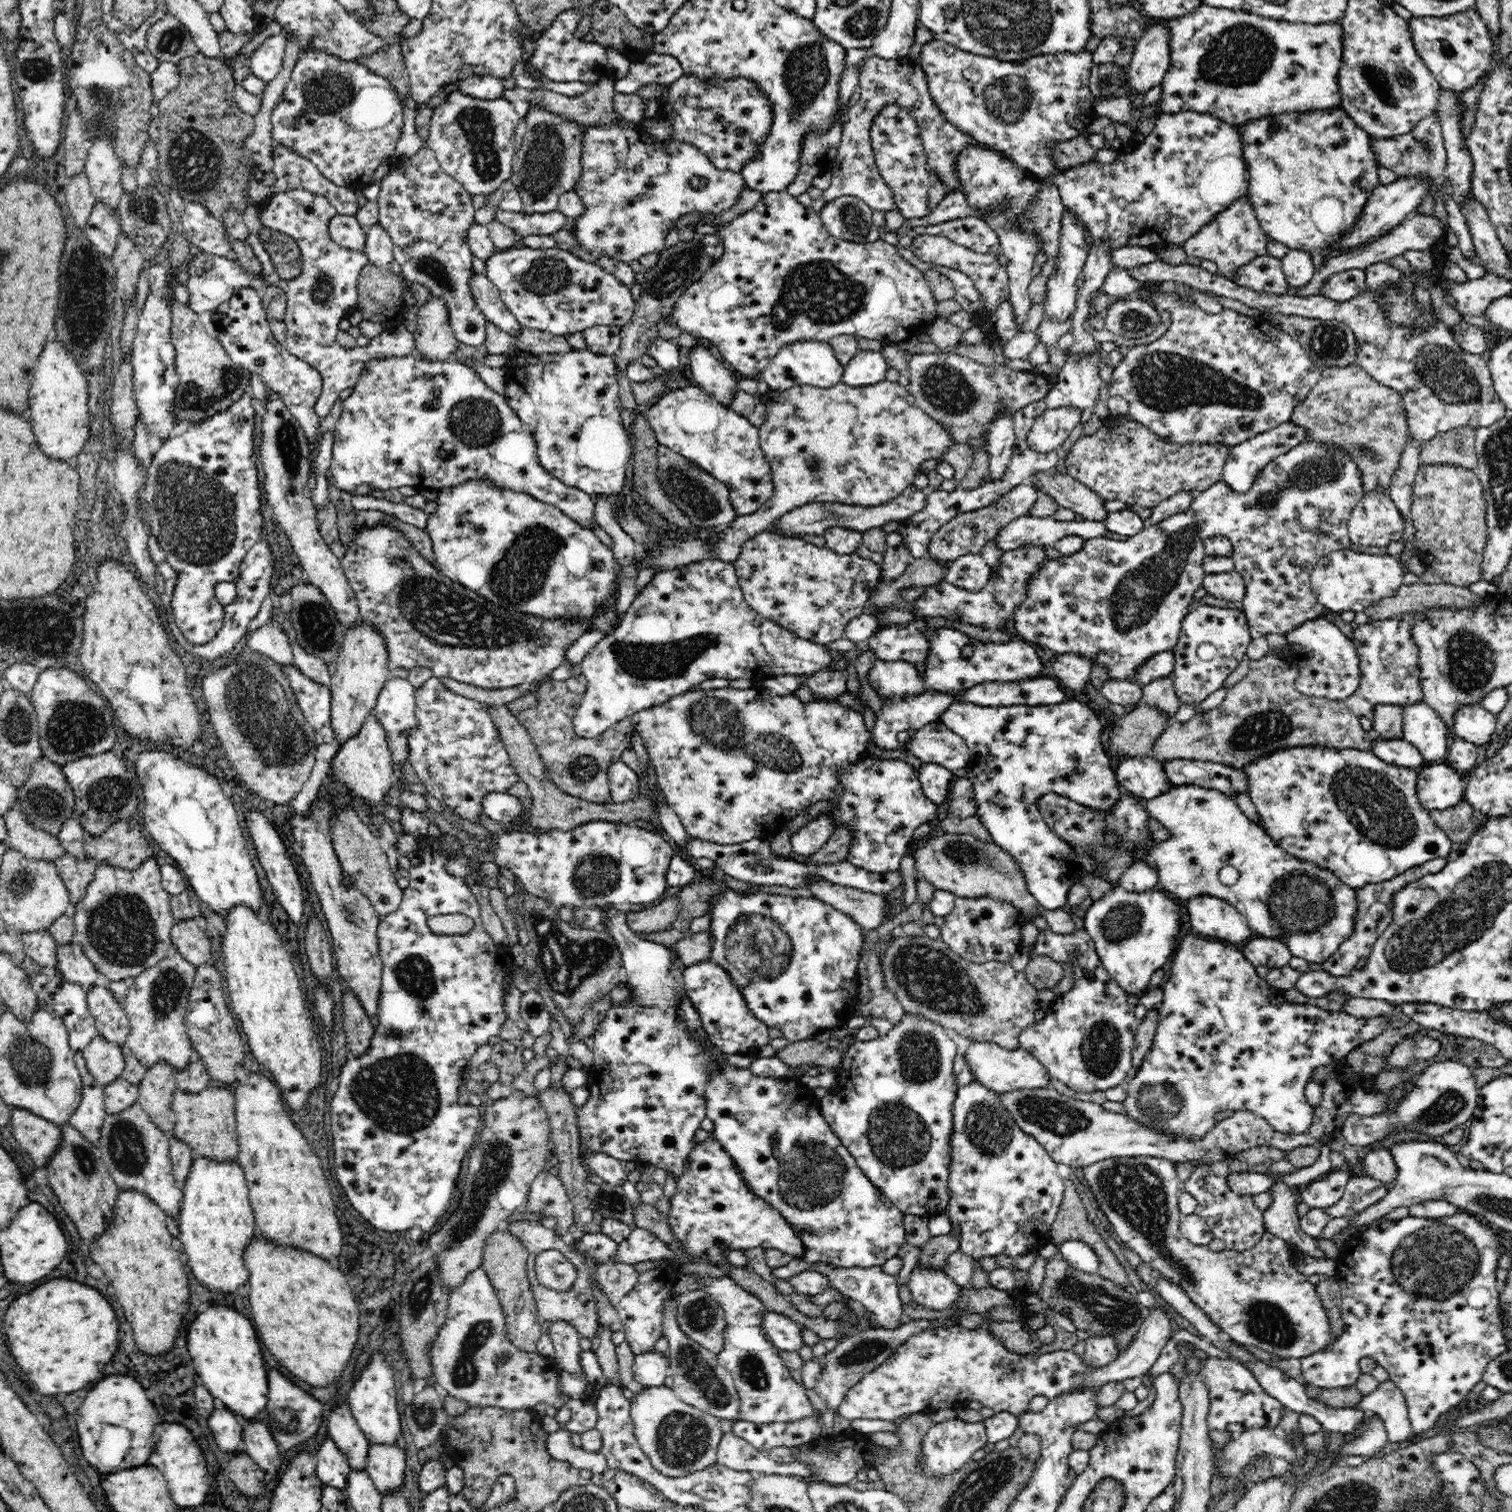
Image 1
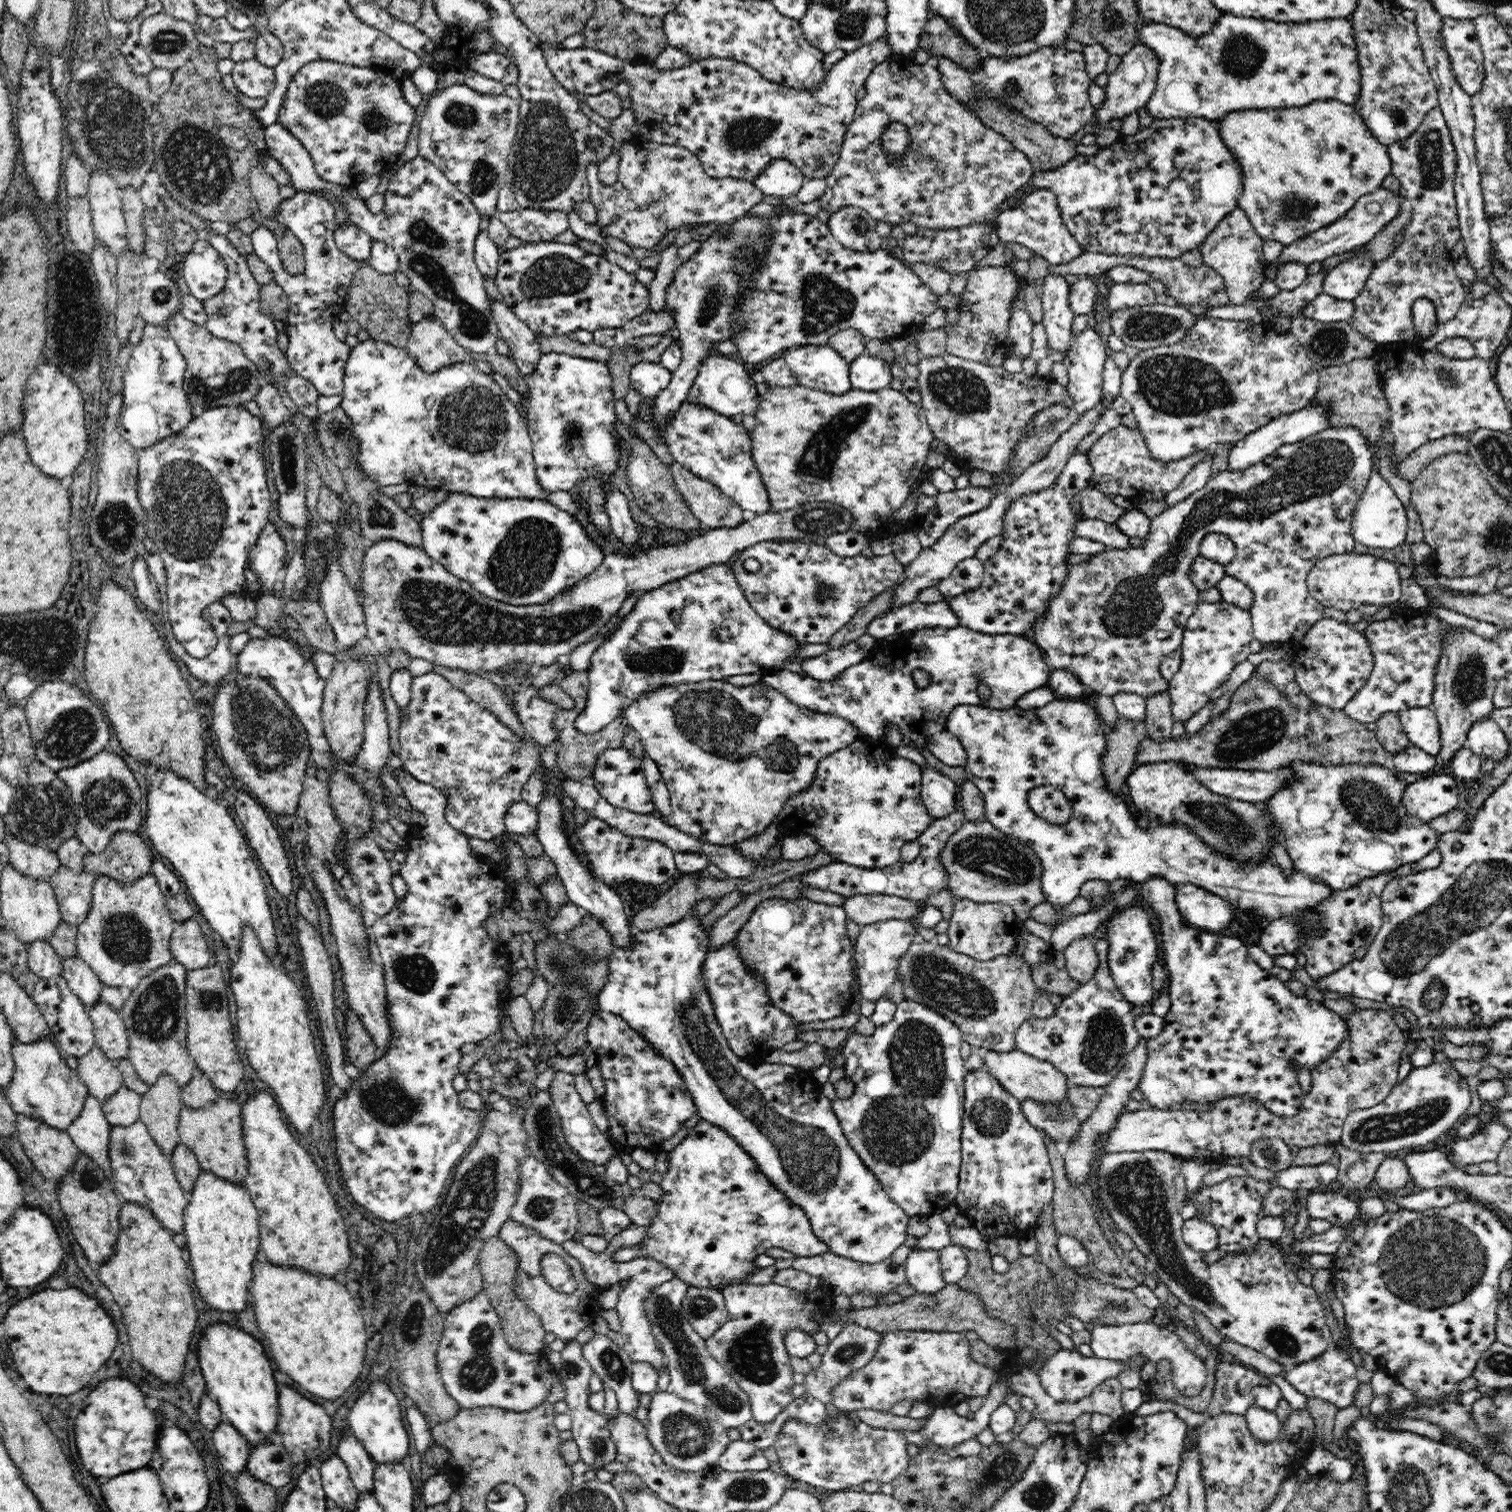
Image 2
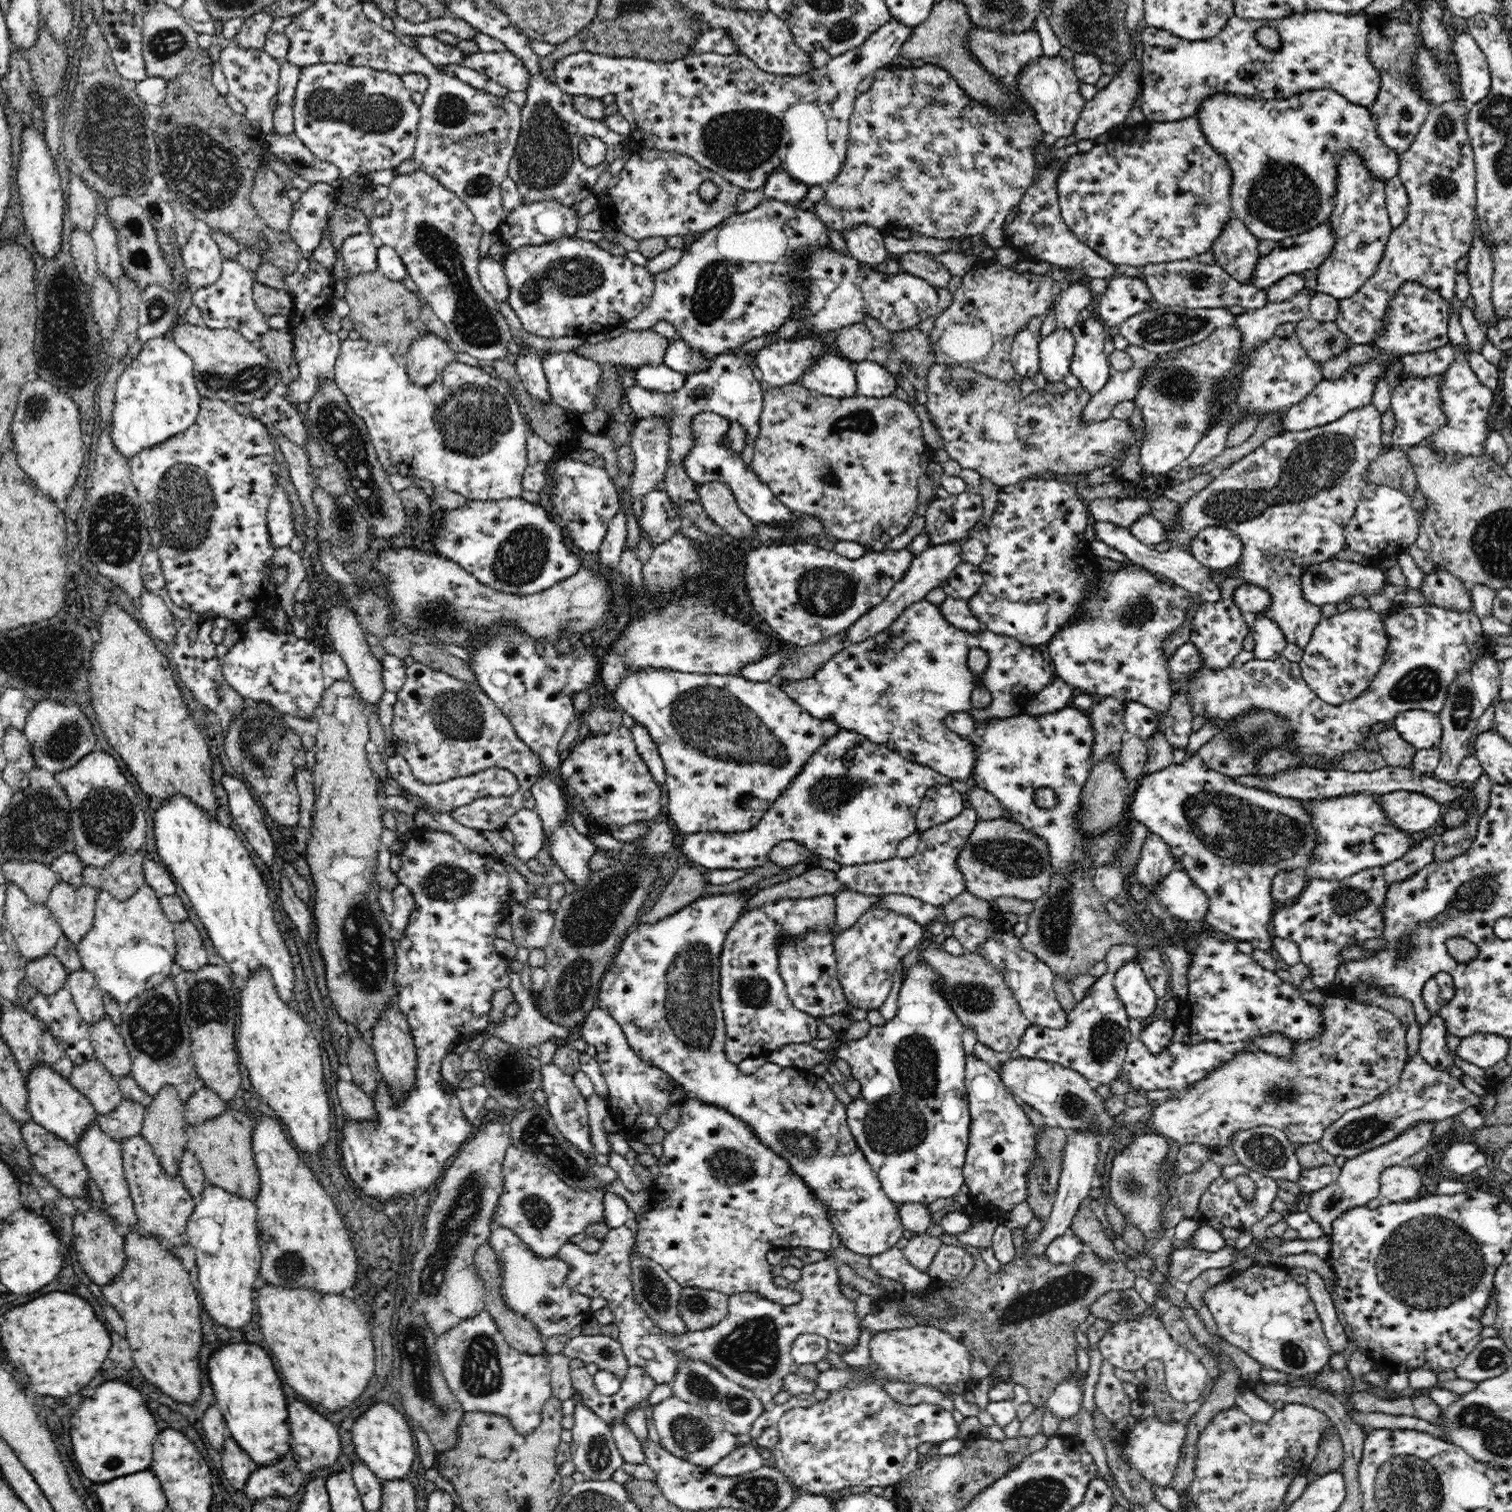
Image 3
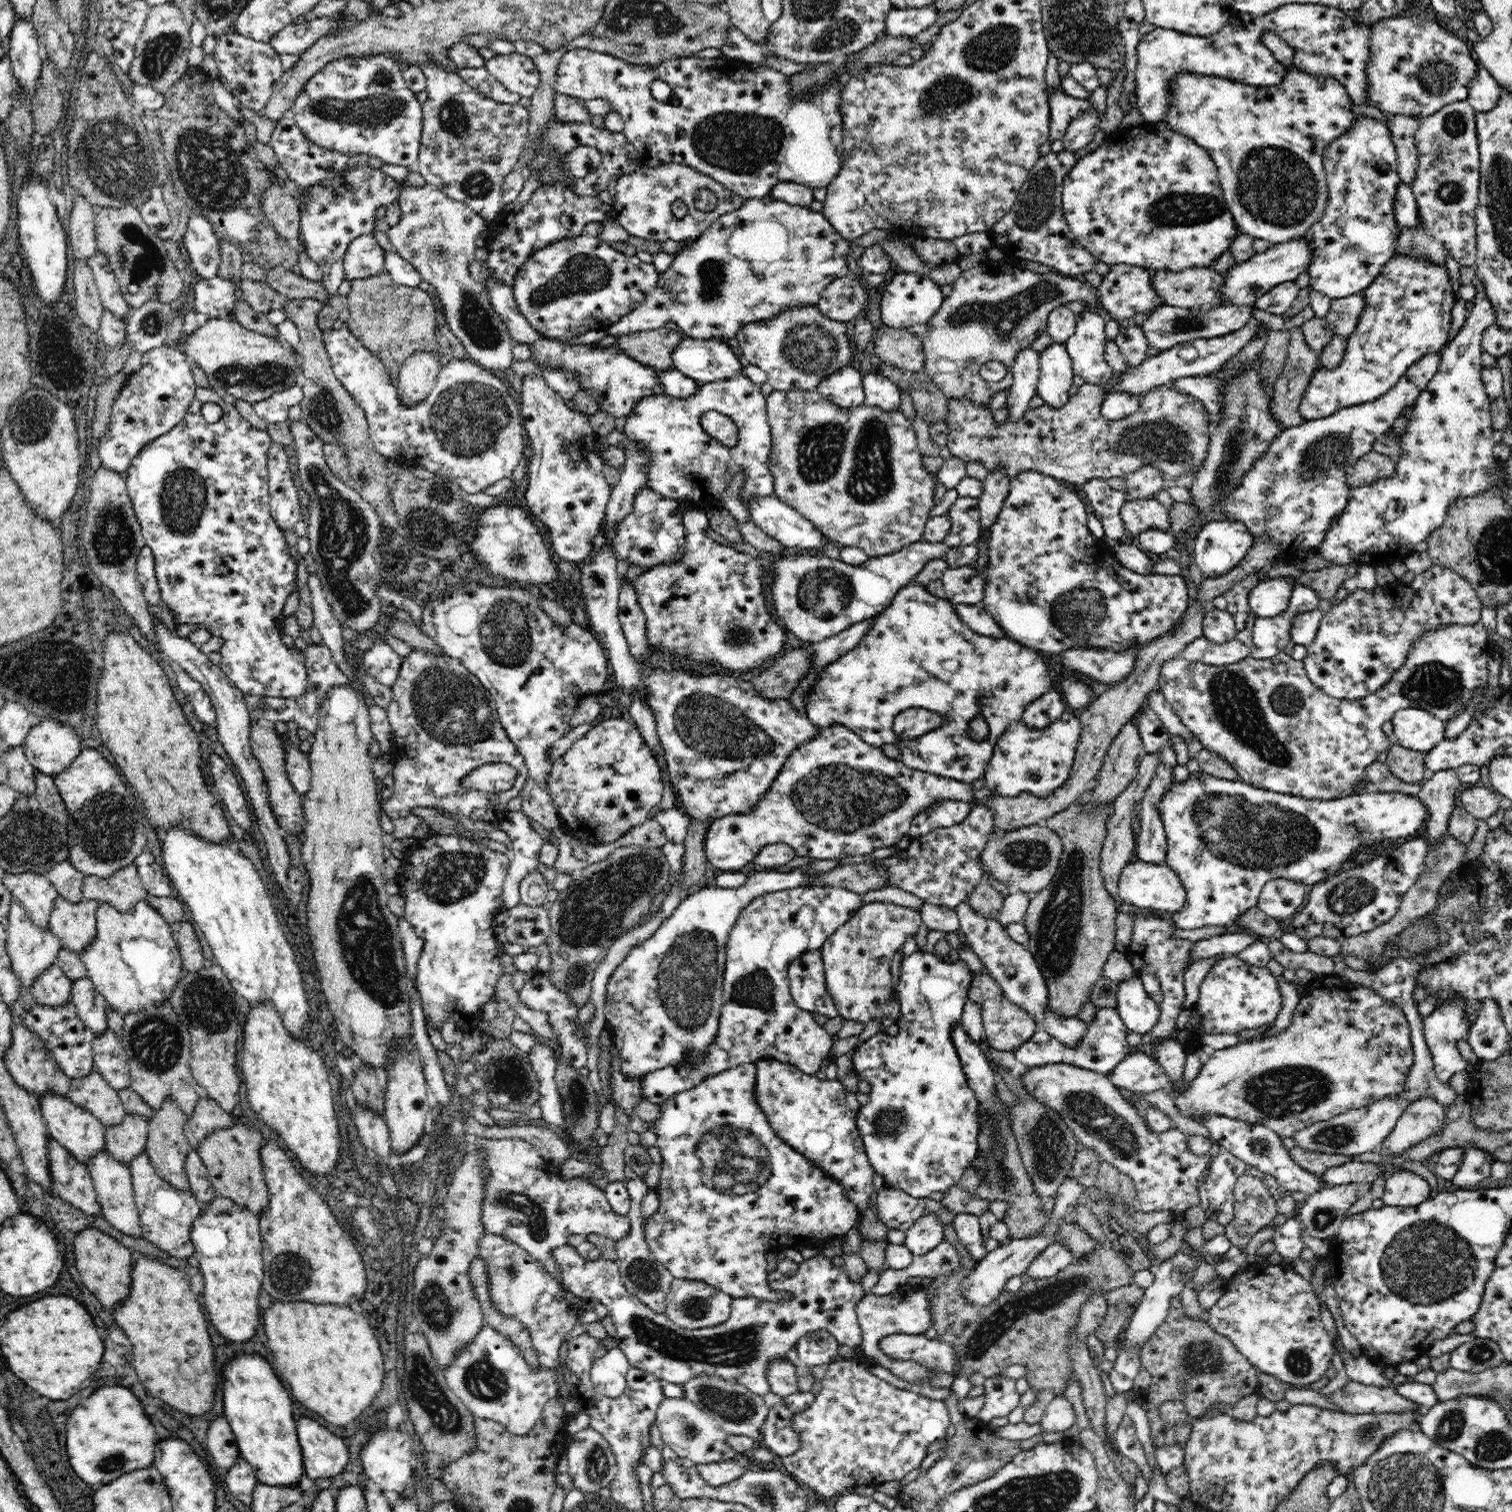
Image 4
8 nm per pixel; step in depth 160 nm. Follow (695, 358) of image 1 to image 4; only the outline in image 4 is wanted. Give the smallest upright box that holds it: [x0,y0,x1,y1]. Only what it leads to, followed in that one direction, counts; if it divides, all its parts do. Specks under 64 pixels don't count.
[623,371,775,512]

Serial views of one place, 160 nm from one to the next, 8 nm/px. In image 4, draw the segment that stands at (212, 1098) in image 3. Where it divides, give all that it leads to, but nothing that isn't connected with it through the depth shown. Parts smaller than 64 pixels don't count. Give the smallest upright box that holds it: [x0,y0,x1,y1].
[184,1098,232,1150]

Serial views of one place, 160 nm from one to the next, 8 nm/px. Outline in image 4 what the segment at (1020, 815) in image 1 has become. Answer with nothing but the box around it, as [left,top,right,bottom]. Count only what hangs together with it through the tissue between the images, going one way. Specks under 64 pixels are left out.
[894,709,1082,798]

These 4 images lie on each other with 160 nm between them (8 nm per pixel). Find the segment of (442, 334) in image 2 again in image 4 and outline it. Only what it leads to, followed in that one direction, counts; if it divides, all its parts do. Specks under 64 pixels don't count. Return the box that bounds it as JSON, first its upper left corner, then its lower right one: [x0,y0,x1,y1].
[396,351,441,405]

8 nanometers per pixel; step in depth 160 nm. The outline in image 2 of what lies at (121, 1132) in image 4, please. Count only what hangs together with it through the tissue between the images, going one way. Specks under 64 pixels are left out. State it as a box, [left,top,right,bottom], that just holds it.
[102,1086,141,1126]

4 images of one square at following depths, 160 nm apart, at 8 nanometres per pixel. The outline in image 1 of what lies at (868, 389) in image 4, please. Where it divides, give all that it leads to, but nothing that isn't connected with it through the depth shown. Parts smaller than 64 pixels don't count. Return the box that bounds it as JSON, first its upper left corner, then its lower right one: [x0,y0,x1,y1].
[842,350,889,387]

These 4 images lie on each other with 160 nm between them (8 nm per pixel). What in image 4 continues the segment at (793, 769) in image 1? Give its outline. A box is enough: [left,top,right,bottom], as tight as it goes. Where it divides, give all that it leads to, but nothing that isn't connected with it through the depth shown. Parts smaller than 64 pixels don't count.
[581,440,820,821]

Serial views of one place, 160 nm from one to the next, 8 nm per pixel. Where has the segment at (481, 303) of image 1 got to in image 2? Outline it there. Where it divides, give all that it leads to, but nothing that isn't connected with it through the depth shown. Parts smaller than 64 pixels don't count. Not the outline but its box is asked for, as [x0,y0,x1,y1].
[490,299,543,376]

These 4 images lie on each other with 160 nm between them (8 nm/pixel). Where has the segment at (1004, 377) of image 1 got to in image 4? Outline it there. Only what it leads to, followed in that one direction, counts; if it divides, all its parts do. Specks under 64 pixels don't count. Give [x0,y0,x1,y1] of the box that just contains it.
[947,384,1212,489]

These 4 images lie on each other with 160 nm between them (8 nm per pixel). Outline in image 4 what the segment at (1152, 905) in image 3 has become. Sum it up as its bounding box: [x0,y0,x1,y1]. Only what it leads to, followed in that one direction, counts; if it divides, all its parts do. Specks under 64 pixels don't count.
[1108,955,1282,1093]

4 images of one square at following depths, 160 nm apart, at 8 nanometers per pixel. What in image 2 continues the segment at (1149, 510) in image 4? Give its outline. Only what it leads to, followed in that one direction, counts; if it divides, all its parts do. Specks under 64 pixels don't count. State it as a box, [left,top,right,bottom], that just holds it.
[1076,486,1127,524]

